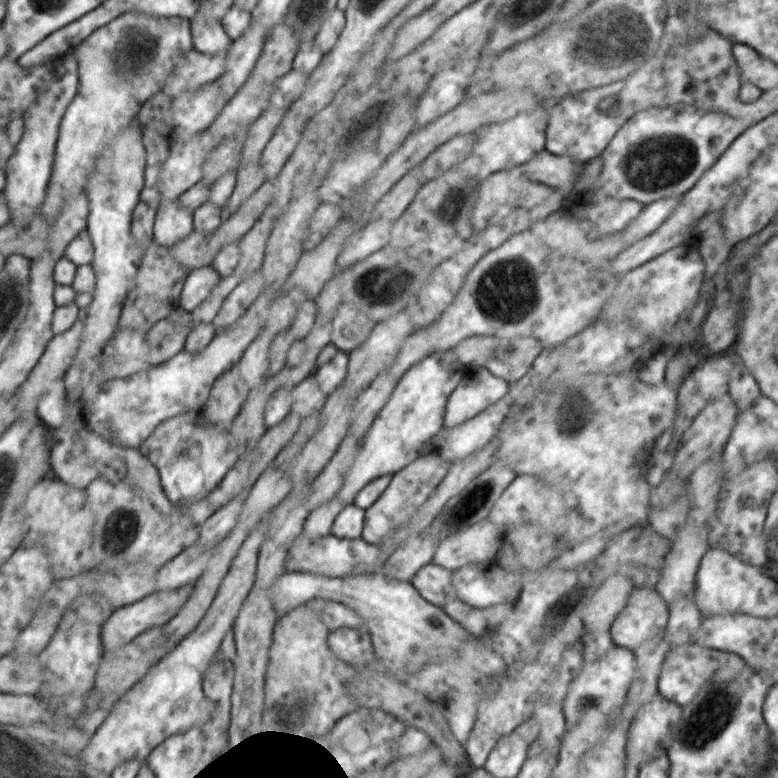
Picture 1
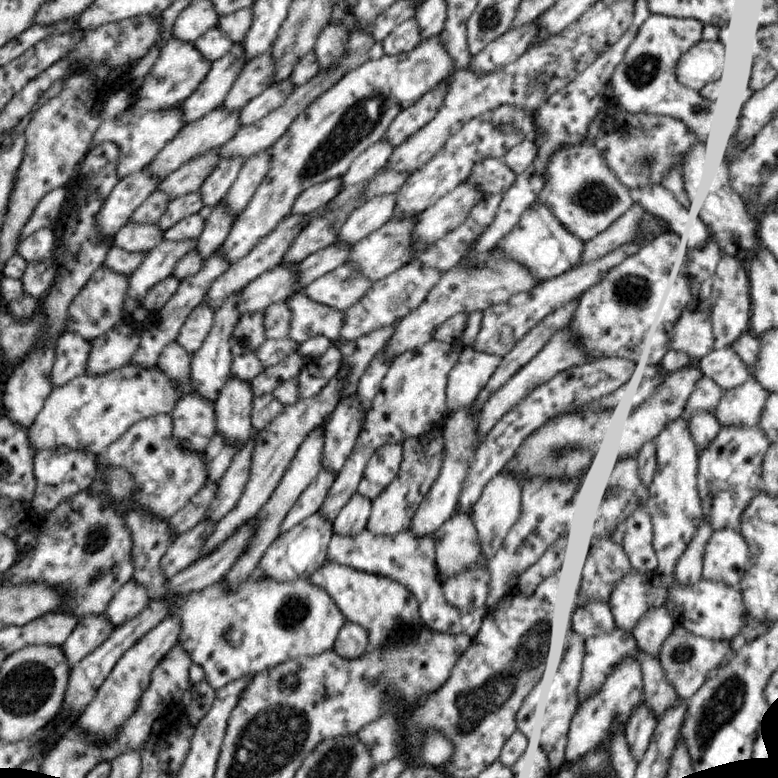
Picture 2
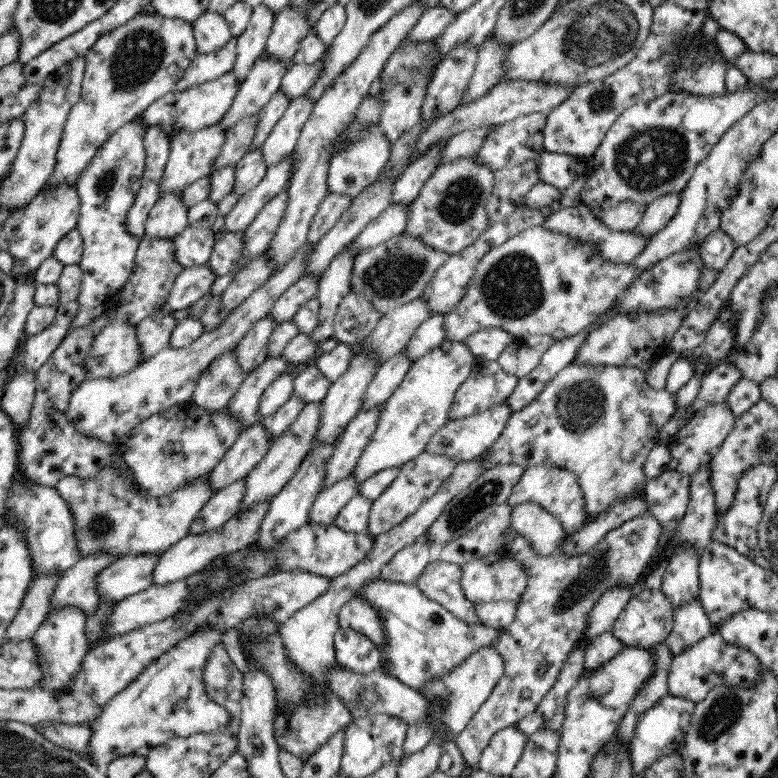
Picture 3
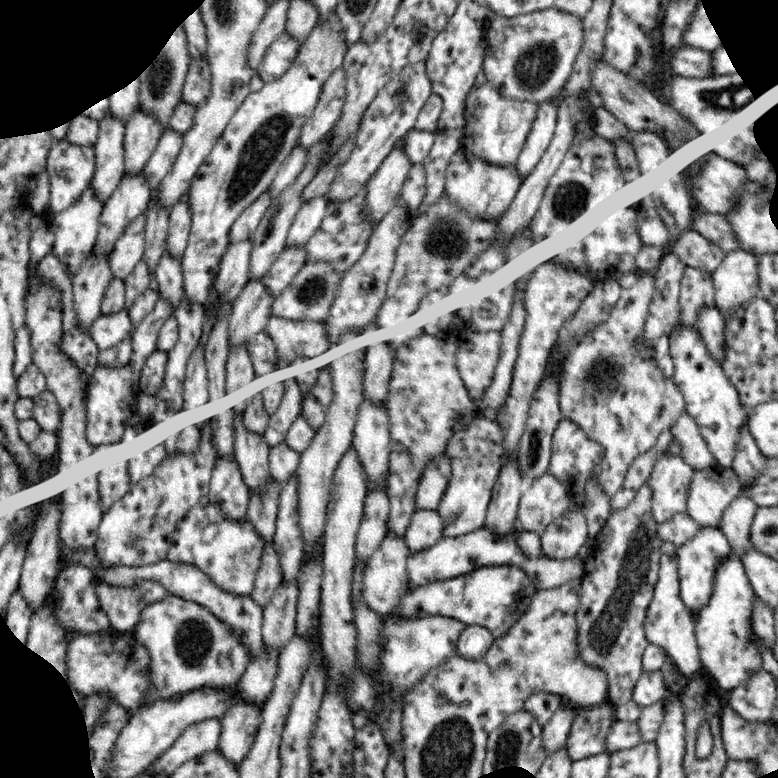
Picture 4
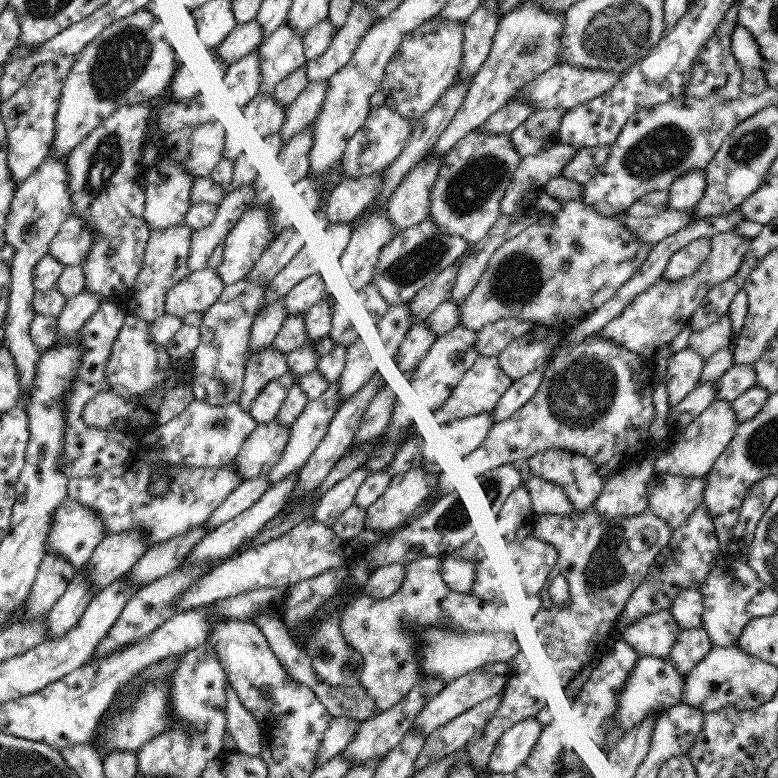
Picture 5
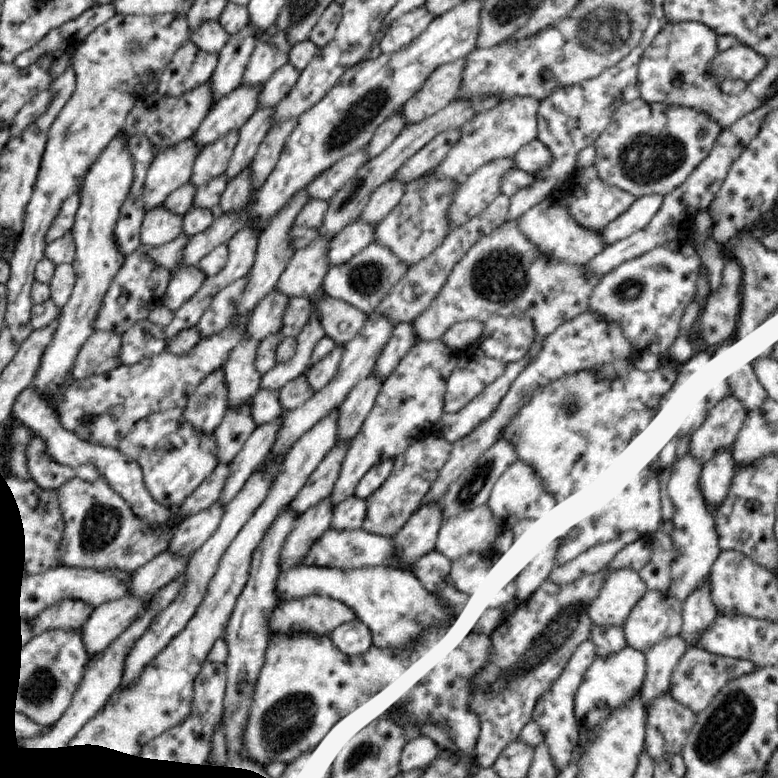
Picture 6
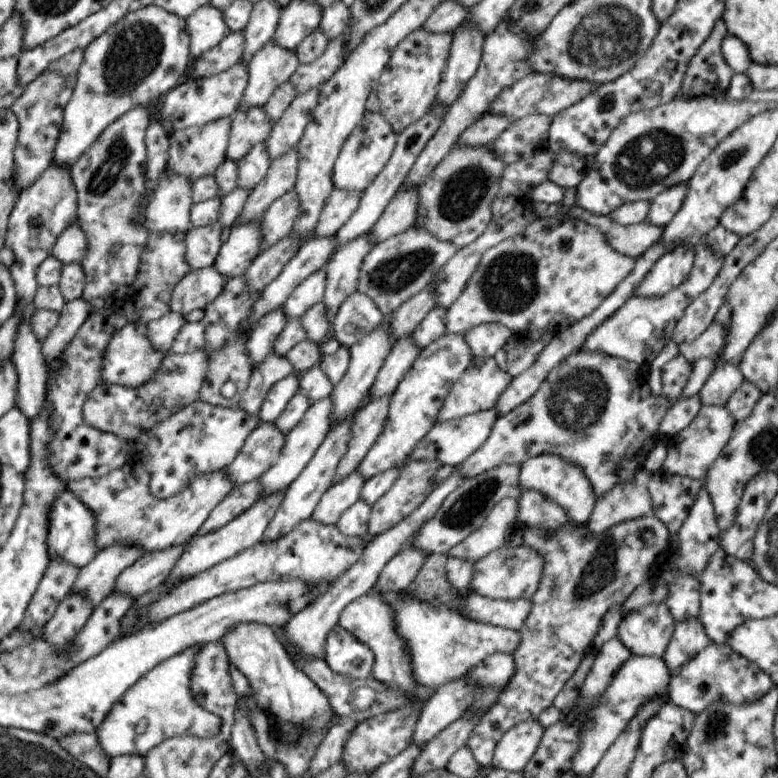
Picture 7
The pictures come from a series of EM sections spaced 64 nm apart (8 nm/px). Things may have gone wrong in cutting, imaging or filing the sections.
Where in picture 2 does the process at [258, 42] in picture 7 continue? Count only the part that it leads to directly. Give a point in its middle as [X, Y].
[226, 69]

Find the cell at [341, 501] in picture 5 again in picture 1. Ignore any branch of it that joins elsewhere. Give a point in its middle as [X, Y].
[320, 524]

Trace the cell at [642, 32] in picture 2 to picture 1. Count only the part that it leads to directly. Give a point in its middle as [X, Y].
[702, 75]

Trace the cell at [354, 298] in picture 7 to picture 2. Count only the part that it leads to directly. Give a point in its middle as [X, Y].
[311, 320]

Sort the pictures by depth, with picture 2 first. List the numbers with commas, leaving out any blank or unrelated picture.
2, 4, 6, 1, 3, 7, 5

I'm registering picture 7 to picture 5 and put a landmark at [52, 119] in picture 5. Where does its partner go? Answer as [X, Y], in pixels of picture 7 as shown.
[64, 112]

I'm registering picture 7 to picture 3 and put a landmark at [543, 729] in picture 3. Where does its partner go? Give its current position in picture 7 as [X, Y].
[553, 729]

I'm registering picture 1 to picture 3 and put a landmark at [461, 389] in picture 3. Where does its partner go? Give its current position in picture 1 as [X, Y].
[452, 396]

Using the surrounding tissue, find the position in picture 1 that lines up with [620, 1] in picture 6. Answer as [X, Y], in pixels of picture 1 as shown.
[632, 9]

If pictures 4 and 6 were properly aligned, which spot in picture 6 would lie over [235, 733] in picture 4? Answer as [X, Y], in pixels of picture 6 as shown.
[95, 629]

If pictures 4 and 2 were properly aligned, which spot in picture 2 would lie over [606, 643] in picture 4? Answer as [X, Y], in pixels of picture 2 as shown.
[477, 713]

